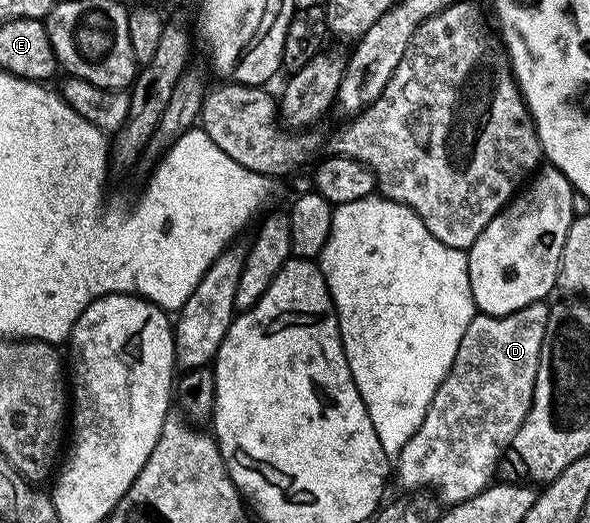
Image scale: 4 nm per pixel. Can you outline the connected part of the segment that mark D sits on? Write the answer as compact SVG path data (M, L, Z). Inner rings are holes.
M542 301L506 315L474 314L463 341L459 341L459 353L455 353L455 361L423 417L423 425L415 429L415 437L396 456L395 479L405 486L406 492L428 489L442 504L452 505L475 497L475 493L494 482L493 474L501 458L512 448L515 433L519 433L519 425L523 425L531 409L549 308L550 304Z

